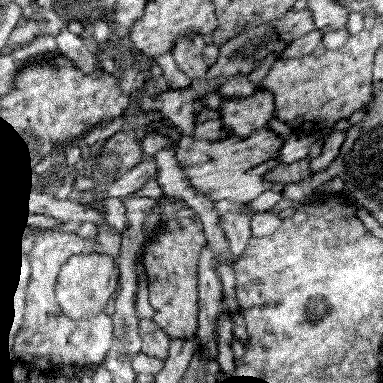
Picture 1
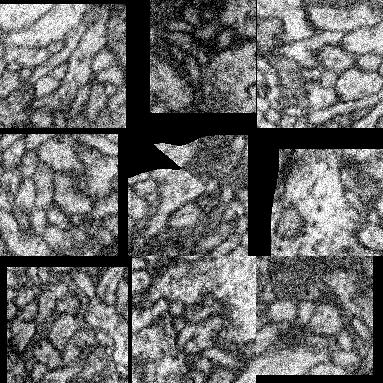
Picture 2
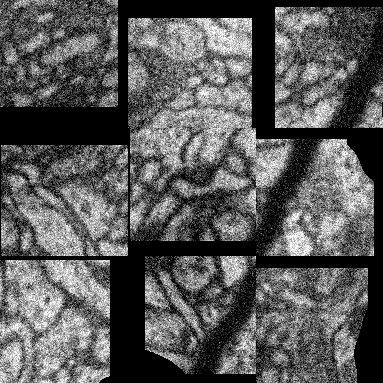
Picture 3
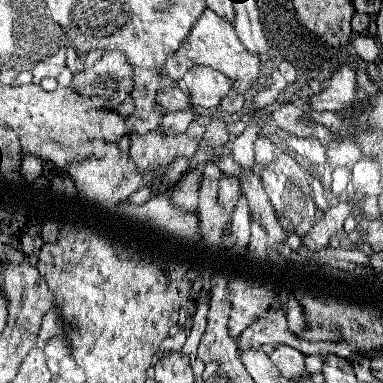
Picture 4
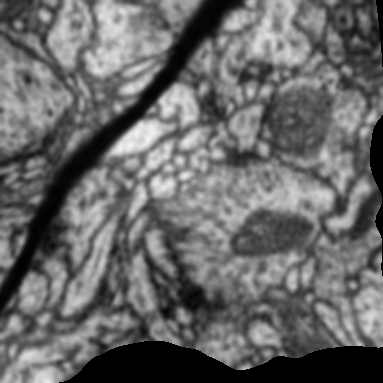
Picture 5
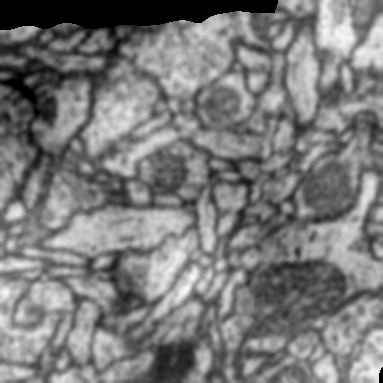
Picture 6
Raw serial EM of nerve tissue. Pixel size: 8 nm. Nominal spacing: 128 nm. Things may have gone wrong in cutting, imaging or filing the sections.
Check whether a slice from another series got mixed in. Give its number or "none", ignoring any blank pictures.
none

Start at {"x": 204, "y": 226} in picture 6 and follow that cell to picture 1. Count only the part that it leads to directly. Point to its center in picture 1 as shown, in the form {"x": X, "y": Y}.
{"x": 237, "y": 224}

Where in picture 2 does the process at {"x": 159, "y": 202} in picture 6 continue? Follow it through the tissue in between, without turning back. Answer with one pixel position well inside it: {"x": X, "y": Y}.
{"x": 68, "y": 325}

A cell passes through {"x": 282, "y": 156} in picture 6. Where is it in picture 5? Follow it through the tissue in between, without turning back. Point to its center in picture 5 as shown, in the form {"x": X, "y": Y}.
{"x": 201, "y": 135}

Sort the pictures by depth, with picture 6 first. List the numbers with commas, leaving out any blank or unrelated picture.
6, 5, 1, 4, 3, 2

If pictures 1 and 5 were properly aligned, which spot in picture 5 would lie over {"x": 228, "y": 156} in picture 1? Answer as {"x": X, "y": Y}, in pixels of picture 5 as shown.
{"x": 154, "y": 129}

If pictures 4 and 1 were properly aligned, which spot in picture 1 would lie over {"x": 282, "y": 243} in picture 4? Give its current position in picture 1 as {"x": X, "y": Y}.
{"x": 121, "y": 189}

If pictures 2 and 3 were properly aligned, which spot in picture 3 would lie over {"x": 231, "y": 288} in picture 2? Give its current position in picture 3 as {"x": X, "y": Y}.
{"x": 281, "y": 286}

